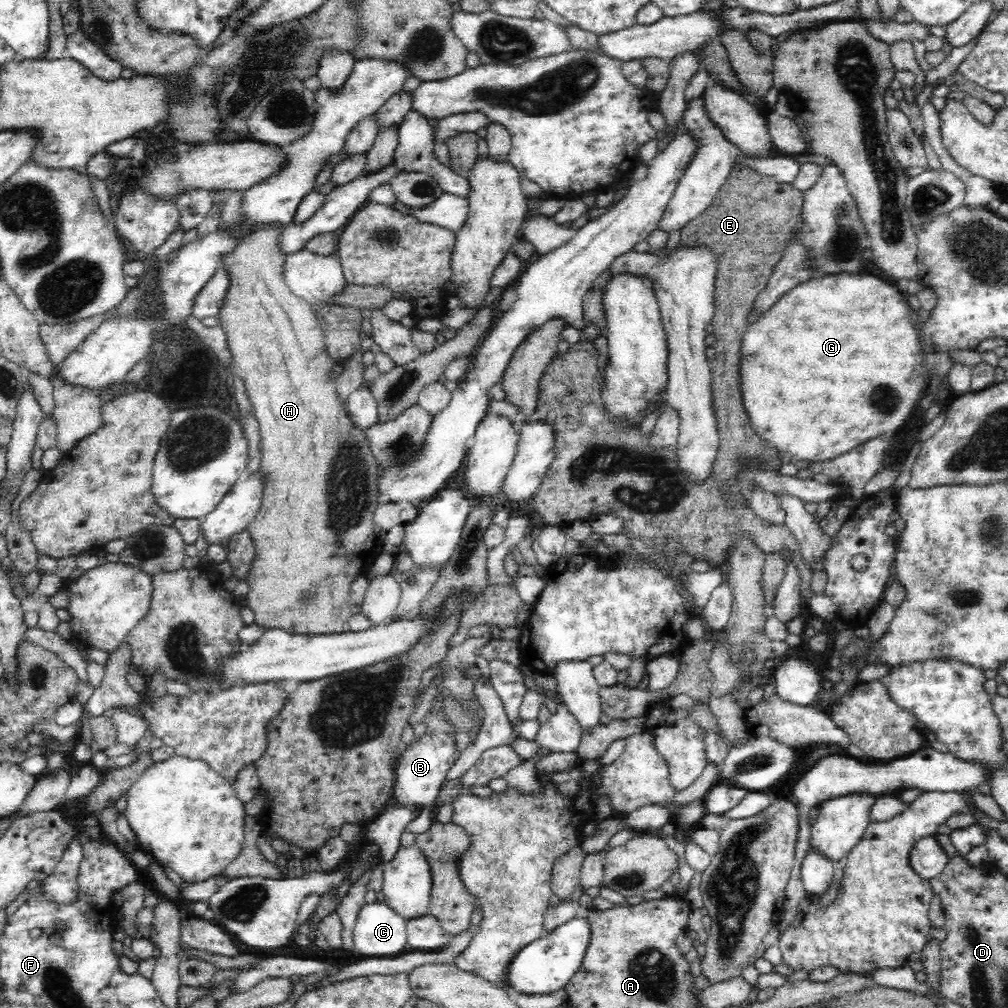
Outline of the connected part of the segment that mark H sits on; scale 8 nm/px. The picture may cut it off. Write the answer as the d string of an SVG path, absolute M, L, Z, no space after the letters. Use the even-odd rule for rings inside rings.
M210 190L212 198L212 207L216 205L220 211L219 231L236 233L236 248L228 254L220 256L218 268L228 270L228 290L216 316L218 324L224 331L224 340L230 351L230 368L235 369L234 376L237 375L244 382L246 394L252 405L252 411L258 421L260 428L260 450L261 464L260 473L264 475L263 500L259 505L258 512L253 521L247 526L248 532L252 537L255 546L256 558L253 562L252 570L245 582L249 585L247 594L248 607L255 614L255 623L263 628L278 628L288 631L290 634L330 634L340 633L347 629L348 619L353 615L350 606L353 604L350 596L350 587L352 581L360 575L368 572L369 563L378 552L382 551L381 546L381 529L373 521L376 507L379 506L380 487L378 487L379 464L376 461L366 437L366 431L356 427L351 420L350 413L347 409L346 400L342 400L337 393L337 378L333 374L333 368L338 362L333 360L325 352L325 334L317 319L316 313L312 307L303 298L296 296L285 284L283 275L285 258L279 249L279 236L284 232L285 226L272 225L268 227L250 227L248 219L243 216L241 206L243 205L242 190Z

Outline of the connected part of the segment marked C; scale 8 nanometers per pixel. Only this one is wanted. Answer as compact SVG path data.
M384 901L364 904L353 928L353 951L363 957L396 956L407 947L407 922Z

